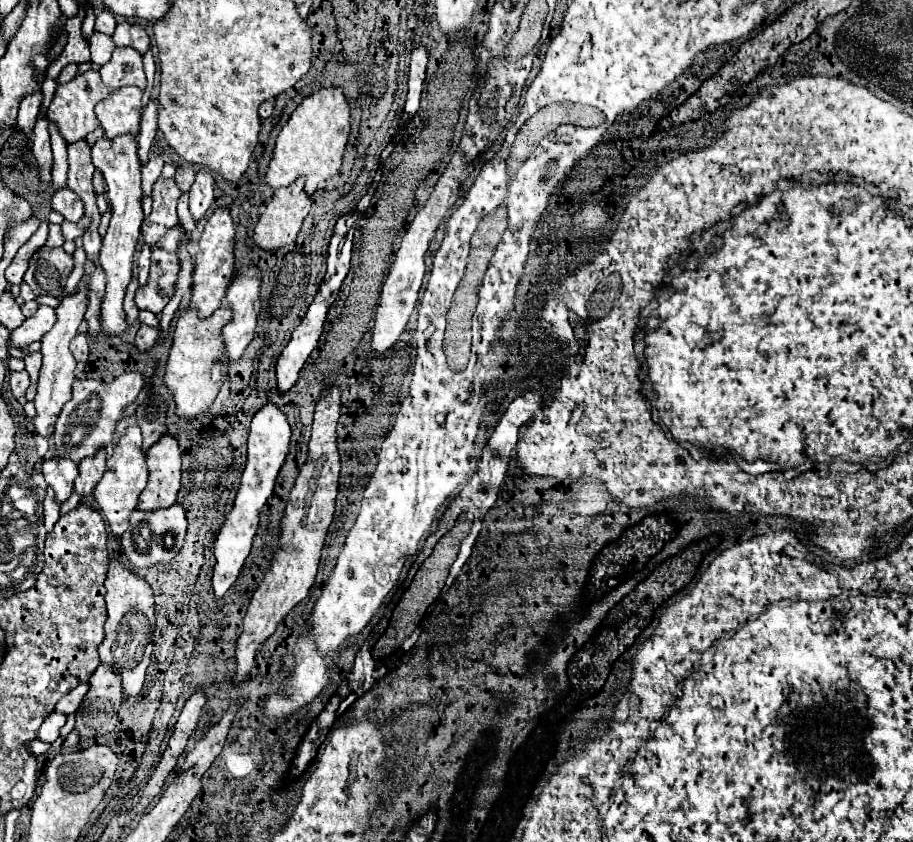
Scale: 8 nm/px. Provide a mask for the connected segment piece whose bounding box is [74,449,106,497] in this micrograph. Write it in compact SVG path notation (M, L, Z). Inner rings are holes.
M98 451L94 457L88 457L84 459L80 465L80 475L76 479L76 485L74 485L74 491L80 495L80 497L86 497L94 491L96 483L102 479L102 473L106 469L106 451Z

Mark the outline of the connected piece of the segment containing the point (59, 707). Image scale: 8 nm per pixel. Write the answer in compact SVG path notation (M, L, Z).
M80 683L78 687L74 687L68 695L64 695L58 703L56 703L56 711L62 713L62 715L70 715L70 713L76 713L82 697L86 695L88 691L88 683Z

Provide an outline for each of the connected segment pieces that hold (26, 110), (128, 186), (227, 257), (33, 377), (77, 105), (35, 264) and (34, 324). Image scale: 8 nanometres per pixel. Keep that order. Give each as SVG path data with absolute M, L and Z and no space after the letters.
M40 91L28 95L28 97L20 103L16 127L18 127L18 131L20 131L24 137L30 137L30 135L32 135L32 129L34 129L34 123L36 123L36 115L38 115L38 109L40 109L40 103L42 103L42 93L40 93Z
M120 135L116 139L98 139L90 151L92 151L92 161L94 165L104 173L106 181L106 195L110 201L112 209L112 219L108 225L108 231L102 239L102 249L100 249L100 267L106 275L106 293L100 303L100 327L104 337L122 337L128 331L126 323L126 313L122 307L126 287L132 279L132 259L134 259L134 249L140 237L140 223L144 219L140 201L142 201L142 189L140 189L140 159L136 155L136 137L132 135Z
M216 209L204 227L204 233L198 243L198 251L194 255L190 301L202 319L210 317L220 307L220 301L226 295L226 289L230 285L232 271L234 271L234 239L236 239L234 223L232 223L228 209Z
M40 351L28 353L24 361L26 361L26 371L28 371L28 375L30 375L30 383L36 383L36 381L38 381L38 371L40 371L40 365L42 365L42 355L40 355Z
M90 69L82 75L76 75L72 81L68 83L58 83L54 99L48 107L48 119L58 127L60 135L66 139L66 143L74 143L76 139L84 139L90 131L94 131L100 123L94 115L94 107L96 103L100 103L102 99L106 99L112 91L102 83L100 73Z
M42 247L32 255L24 281L36 295L60 297L72 269L74 269L74 259L62 247L60 249Z
M40 305L40 309L36 311L36 315L32 315L30 319L24 321L24 325L20 325L18 329L10 331L10 339L6 343L8 349L24 349L30 343L38 341L56 321L56 313L52 307L48 305Z

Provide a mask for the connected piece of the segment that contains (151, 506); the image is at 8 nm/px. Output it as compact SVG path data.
M162 435L146 453L148 463L148 485L140 493L140 511L156 511L176 503L180 489L180 449L172 435Z

